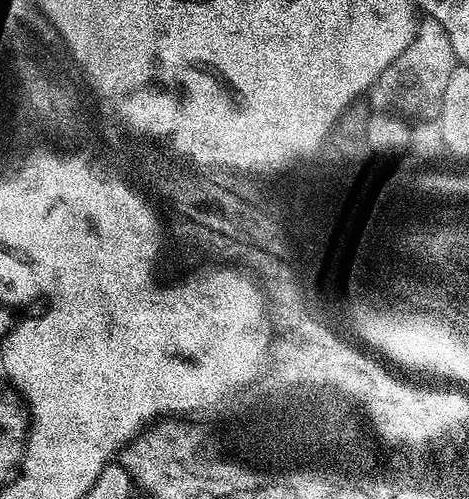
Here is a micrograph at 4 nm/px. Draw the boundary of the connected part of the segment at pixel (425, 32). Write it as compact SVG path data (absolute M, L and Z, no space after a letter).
M440 27L423 28L418 41L382 75L375 88L369 88L368 103L378 110L392 107L404 115L426 117L430 115L432 107L439 107L444 78L453 61L450 43Z

